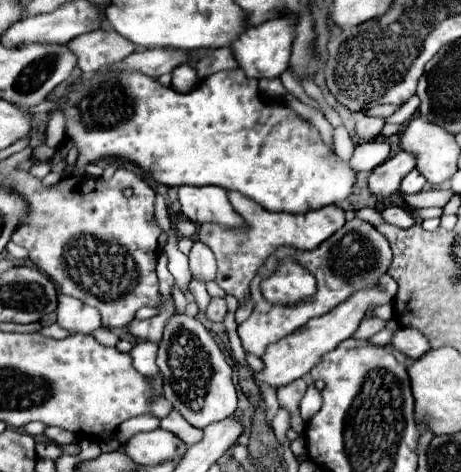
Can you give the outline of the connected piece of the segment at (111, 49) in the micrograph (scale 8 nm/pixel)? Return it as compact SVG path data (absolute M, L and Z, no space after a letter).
M103 30L81 34L67 42L67 46L75 54L77 66L83 74L93 74L99 68L117 64L135 50L135 44L127 38L119 36L117 32Z

